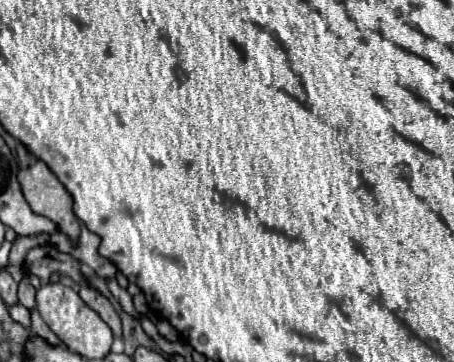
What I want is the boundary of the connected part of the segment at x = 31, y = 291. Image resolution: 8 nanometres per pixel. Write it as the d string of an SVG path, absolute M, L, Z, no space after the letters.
M25 275L19 283L19 303L25 305L27 309L31 309L35 305L35 287L29 283L29 275Z

